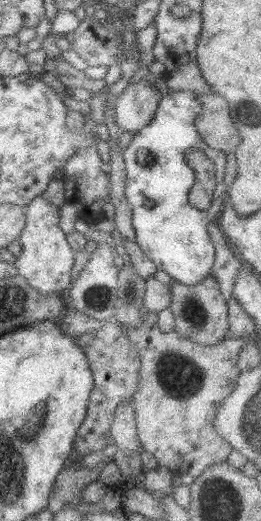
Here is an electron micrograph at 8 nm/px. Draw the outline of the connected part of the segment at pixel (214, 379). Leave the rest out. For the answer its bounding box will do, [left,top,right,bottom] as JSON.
[124,312,245,478]

